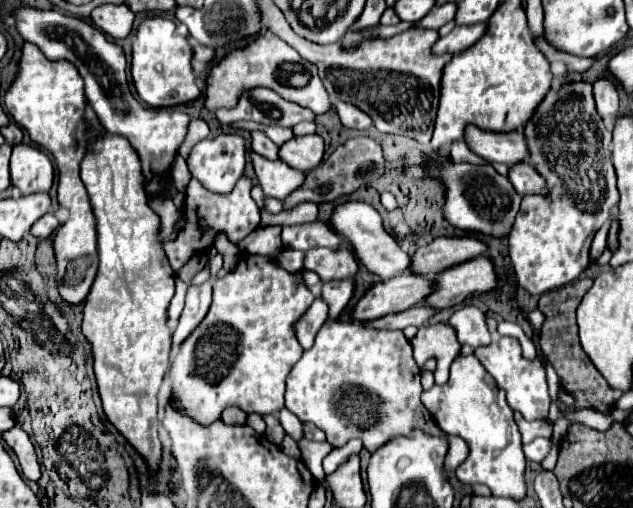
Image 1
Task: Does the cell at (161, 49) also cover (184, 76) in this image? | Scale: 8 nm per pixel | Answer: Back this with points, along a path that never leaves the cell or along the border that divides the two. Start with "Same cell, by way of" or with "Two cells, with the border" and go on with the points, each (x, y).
Same cell, by way of (170, 65)

